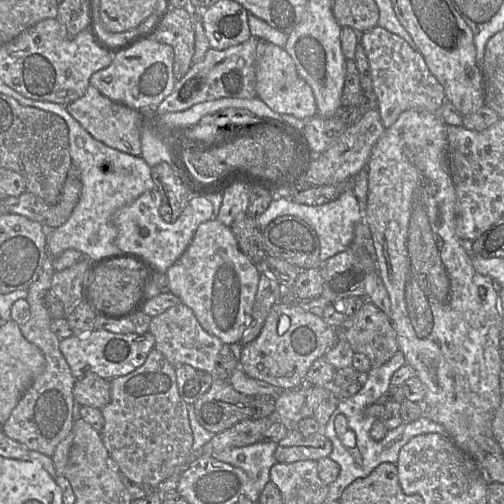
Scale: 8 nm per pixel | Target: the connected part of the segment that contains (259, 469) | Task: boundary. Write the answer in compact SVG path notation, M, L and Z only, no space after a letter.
M260 441L244 447L228 448L212 456L244 470L261 493L270 481L271 467L277 463L274 456L277 446L276 442Z

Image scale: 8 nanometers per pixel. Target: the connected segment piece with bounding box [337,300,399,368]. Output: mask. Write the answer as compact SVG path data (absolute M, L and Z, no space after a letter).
M369 300L355 315L345 317L337 330L354 353L367 356L372 368L383 365L399 351L389 316Z

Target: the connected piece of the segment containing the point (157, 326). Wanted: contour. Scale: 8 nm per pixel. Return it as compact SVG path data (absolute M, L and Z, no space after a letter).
M178 303L152 317L148 332L154 336L154 348L161 352L174 367L187 364L195 369L215 374L215 361L223 342L201 327L195 314L188 306Z

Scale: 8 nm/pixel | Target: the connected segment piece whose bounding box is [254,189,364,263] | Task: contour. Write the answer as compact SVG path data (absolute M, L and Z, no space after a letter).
M349 189L337 199L316 206L296 203L293 199L287 199L285 197L273 199L268 208L254 218L257 228L263 231L272 220L283 215L300 217L314 229L319 239L319 259L322 263L335 254L349 248L354 237L355 225L361 220L364 220L364 208L355 196L354 190Z

